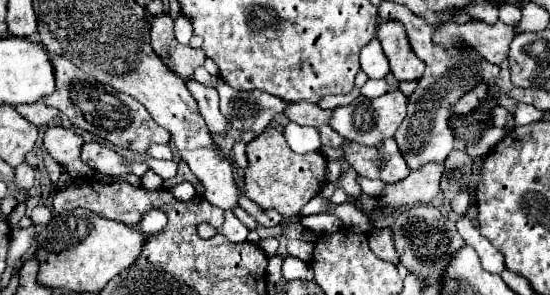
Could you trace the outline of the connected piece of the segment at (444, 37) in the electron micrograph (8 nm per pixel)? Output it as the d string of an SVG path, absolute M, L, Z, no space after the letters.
M475 19L465 25L447 21L439 27L435 41L443 47L449 47L453 41L461 41L467 47L475 47L475 51L479 51L487 61L501 63L507 57L509 45L517 33L517 25L507 25L503 21L497 21L493 25Z

